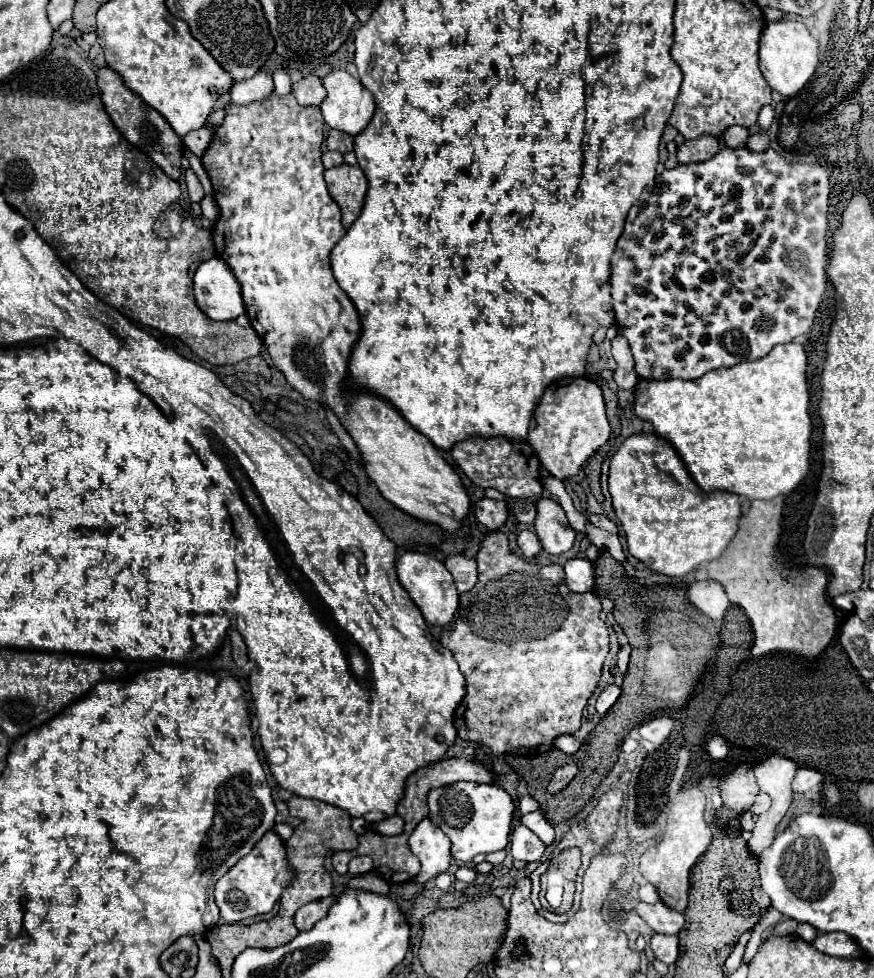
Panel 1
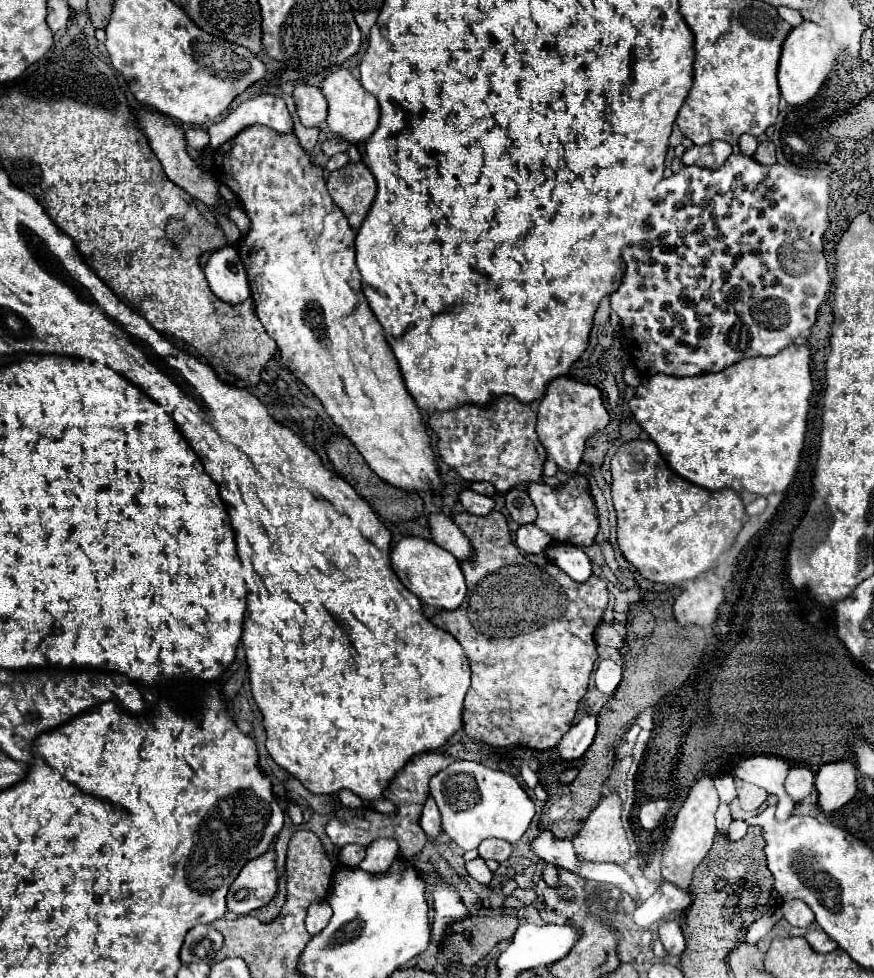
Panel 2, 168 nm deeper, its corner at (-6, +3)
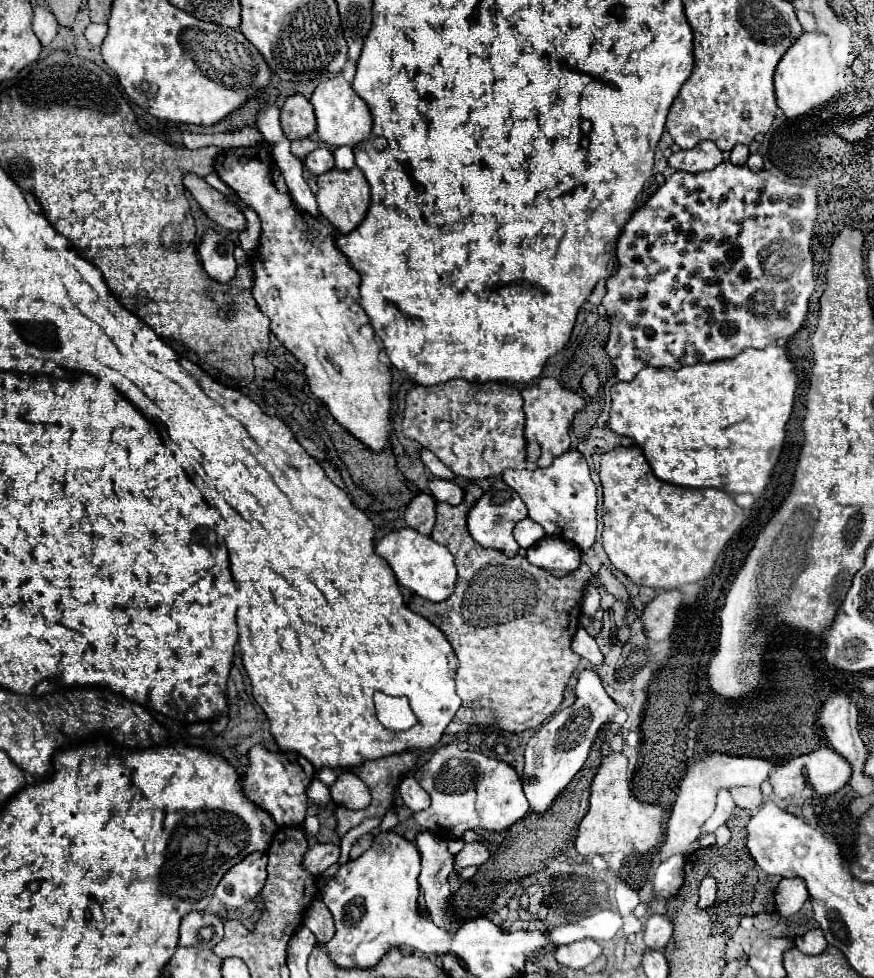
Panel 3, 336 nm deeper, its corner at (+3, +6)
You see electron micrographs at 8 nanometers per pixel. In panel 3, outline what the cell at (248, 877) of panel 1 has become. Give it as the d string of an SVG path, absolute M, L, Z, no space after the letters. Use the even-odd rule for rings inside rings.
M250 853L222 877L216 887L216 899L226 907L242 907L252 901L264 887L266 863L266 853Z

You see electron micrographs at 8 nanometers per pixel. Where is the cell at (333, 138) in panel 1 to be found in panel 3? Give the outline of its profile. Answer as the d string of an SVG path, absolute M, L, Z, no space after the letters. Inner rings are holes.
M310 137L292 141L292 151L294 151L294 155L296 155L298 159L304 159L308 153L312 153L312 151L318 149L318 147L320 147L320 145L318 145L314 139L310 139Z

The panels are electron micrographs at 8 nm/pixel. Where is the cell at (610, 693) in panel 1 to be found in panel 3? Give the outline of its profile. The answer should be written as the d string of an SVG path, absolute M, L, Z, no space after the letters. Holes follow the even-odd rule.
M580 627L580 629L576 631L576 635L574 635L572 649L574 649L580 657L584 657L584 659L590 663L590 667L592 667L594 671L604 665L604 655L600 653L596 641L594 641L582 627Z

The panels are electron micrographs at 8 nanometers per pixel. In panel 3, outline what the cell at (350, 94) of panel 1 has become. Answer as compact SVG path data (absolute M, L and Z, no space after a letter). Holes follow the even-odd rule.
M334 75L334 77L322 81L314 89L310 103L314 105L314 113L316 113L316 123L318 123L316 133L318 133L320 141L324 141L326 145L354 147L356 143L364 141L372 131L372 113L368 109L368 105L358 97L358 93L352 89L352 85L342 75Z

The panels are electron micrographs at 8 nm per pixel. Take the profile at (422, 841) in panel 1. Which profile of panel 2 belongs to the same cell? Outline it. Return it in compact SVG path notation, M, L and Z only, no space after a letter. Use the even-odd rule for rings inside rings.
M431 796L427 798L427 802L423 806L423 814L421 814L421 822L419 824L425 830L429 840L437 838L437 834L441 832L441 814L439 814L437 804L435 804L435 800Z

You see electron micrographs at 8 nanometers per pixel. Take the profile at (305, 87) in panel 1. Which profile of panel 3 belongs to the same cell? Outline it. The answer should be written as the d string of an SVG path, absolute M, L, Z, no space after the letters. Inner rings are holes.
M294 93L286 99L282 107L282 129L290 141L310 137L316 131L314 107L302 93Z

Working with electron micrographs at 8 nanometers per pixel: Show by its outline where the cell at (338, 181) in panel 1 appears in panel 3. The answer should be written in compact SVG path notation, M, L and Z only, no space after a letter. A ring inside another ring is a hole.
M352 167L350 171L342 171L342 169L330 169L324 175L316 177L318 181L318 209L320 213L330 219L330 223L334 225L334 229L338 233L350 233L354 231L354 227L360 225L360 221L366 215L366 209L370 205L370 185L364 177L364 173L358 167Z

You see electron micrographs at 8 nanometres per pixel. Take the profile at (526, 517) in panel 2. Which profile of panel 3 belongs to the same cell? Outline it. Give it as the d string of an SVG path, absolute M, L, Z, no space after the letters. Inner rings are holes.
M500 477L492 481L490 489L482 495L482 499L470 509L468 513L468 529L470 529L470 535L482 545L482 547L488 547L488 549L498 549L506 555L514 555L518 553L518 543L514 541L512 537L512 529L514 525L528 517L528 511L526 511L526 505L524 501L520 499L520 495L508 487Z

